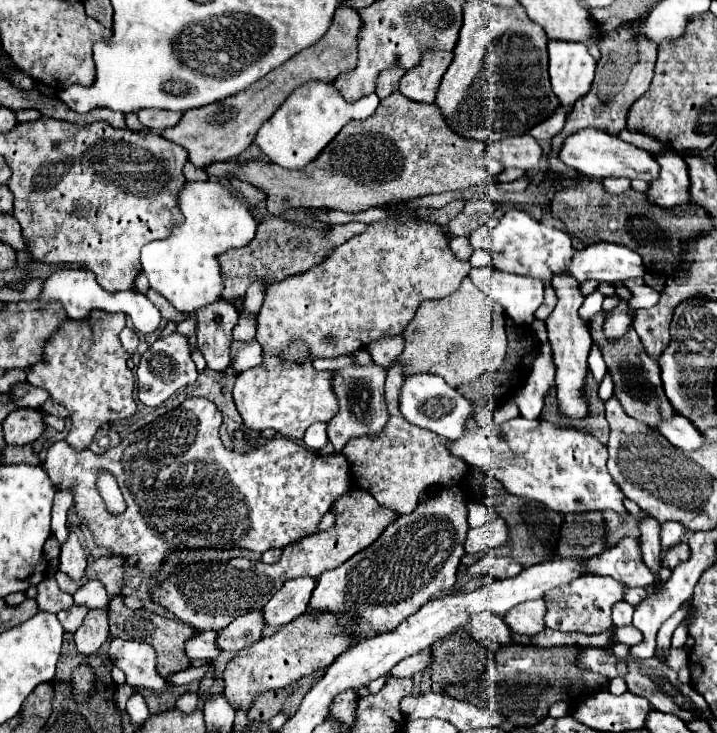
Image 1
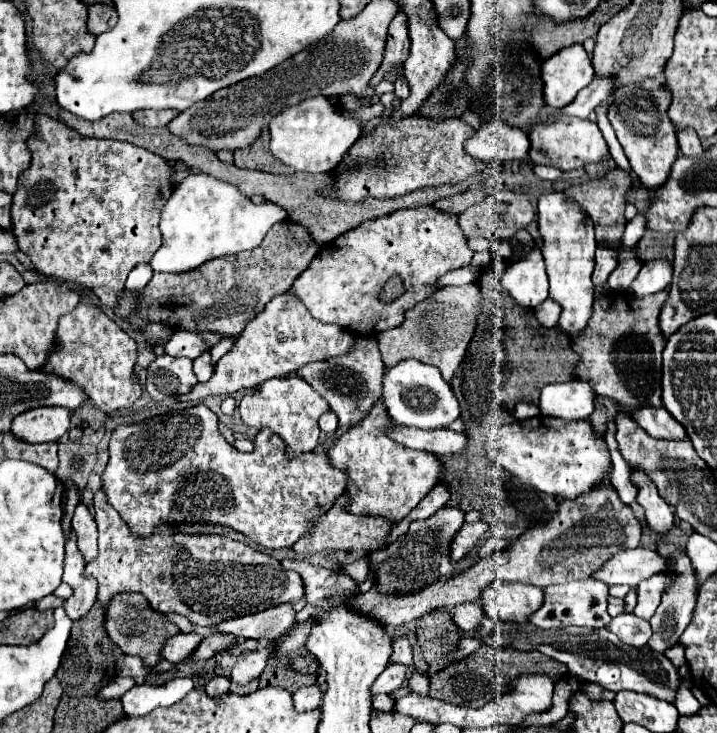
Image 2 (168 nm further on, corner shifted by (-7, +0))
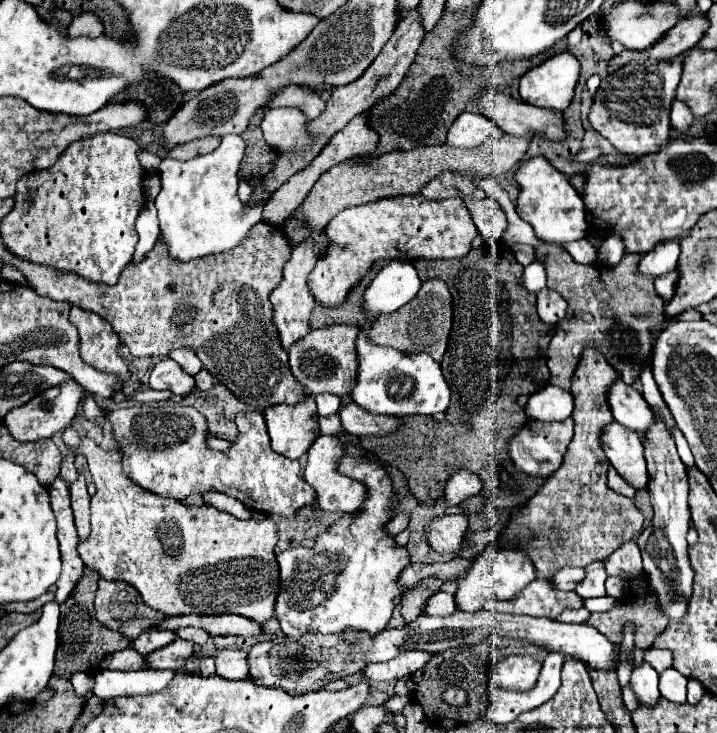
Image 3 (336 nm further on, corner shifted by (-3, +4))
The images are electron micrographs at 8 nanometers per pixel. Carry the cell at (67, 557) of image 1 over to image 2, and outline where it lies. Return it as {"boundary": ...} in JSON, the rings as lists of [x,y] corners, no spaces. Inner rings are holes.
{"boundary":[[[85,503],[77,505],[71,525],[77,533],[77,545],[85,557],[85,561],[91,561],[93,557],[97,557],[97,525]]]}

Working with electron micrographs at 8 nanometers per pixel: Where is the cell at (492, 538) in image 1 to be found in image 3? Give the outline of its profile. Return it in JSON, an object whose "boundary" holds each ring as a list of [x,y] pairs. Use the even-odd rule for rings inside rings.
{"boundary":[[[465,513],[455,515],[443,515],[433,519],[427,525],[427,537],[429,545],[443,555],[455,555],[461,549],[461,543],[465,539],[465,531],[469,527]]]}

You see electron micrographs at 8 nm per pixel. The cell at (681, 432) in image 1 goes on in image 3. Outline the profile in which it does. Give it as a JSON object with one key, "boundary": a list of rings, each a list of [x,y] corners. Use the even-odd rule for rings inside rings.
{"boundary":[[[617,381],[609,389],[609,405],[615,421],[637,433],[645,433],[655,421],[655,415],[647,401],[641,397],[641,391],[625,385],[623,381]]]}

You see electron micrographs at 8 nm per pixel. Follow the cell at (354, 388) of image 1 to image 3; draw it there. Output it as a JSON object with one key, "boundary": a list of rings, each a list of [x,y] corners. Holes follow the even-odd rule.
{"boundary":[[[333,325],[311,331],[309,337],[303,337],[289,349],[293,377],[309,393],[333,393],[347,401],[353,391],[353,381],[357,381],[357,333],[359,327],[351,325]]]}

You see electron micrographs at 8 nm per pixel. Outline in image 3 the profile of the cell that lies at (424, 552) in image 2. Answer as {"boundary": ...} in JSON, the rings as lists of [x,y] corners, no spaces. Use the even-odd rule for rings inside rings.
{"boundary":[[[459,471],[447,481],[447,487],[445,487],[447,507],[457,507],[463,503],[463,499],[477,495],[479,491],[481,491],[481,479],[471,471]]]}

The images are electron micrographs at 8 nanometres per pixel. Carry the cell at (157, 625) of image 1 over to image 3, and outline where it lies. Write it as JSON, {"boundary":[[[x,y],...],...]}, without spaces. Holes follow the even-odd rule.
{"boundary":[[[99,581],[95,597],[97,621],[101,621],[111,631],[121,633],[129,641],[135,641],[143,631],[157,627],[165,615],[147,607],[129,583],[123,581]]]}

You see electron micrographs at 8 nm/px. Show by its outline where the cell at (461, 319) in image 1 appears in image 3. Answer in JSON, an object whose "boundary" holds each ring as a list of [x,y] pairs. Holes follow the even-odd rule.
{"boundary":[[[441,279],[425,281],[421,291],[411,299],[407,305],[397,309],[397,313],[381,315],[369,331],[369,341],[375,345],[393,347],[403,353],[429,353],[437,363],[443,361],[443,355],[447,351],[447,341],[453,325],[453,297],[449,293],[449,287]]]}

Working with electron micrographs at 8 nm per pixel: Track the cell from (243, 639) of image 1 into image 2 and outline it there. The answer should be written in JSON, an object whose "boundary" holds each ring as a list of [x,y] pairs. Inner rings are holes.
{"boundary":[[[219,633],[213,637],[205,637],[197,649],[191,653],[191,657],[187,661],[205,661],[215,657],[215,653],[219,653],[223,647],[229,647],[235,643],[235,637],[221,637]]]}

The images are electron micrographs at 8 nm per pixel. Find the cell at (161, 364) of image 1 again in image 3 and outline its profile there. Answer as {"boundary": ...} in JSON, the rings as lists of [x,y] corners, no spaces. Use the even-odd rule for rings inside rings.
{"boundary":[[[163,359],[153,367],[149,385],[151,389],[169,389],[175,395],[187,395],[193,391],[195,381],[185,373],[185,369],[181,369],[181,365],[177,365],[177,361]]]}

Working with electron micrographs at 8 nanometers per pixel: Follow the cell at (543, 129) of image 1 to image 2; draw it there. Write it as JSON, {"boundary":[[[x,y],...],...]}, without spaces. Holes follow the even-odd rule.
{"boundary":[[[597,77],[593,79],[593,83],[589,87],[585,87],[571,105],[563,107],[561,111],[555,111],[555,115],[573,115],[573,117],[581,117],[581,119],[587,119],[587,115],[597,107],[601,105],[609,93],[613,91],[613,77]]]}

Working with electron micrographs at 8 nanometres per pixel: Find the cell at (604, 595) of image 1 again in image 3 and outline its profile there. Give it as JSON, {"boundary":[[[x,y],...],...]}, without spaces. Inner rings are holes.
{"boundary":[[[537,579],[527,585],[511,601],[491,599],[485,609],[497,613],[515,613],[515,615],[533,615],[533,617],[559,617],[565,609],[581,609],[585,599],[577,597],[575,591],[561,591],[545,579]]]}

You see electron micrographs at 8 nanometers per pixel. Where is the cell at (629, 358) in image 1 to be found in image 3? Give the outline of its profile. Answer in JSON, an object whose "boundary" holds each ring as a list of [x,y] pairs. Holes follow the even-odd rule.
{"boundary":[[[539,245],[535,247],[535,259],[545,265],[547,287],[561,293],[561,297],[569,303],[567,317],[557,325],[547,349],[547,365],[551,371],[549,383],[569,391],[571,377],[581,359],[579,353],[595,347],[605,353],[621,381],[635,385],[637,377],[641,375],[641,365],[649,361],[653,351],[651,327],[665,323],[665,303],[661,297],[657,297],[657,293],[653,293],[653,279],[635,273],[641,257],[625,255],[615,267],[605,267],[601,263],[581,265],[573,261],[563,247]]]}

